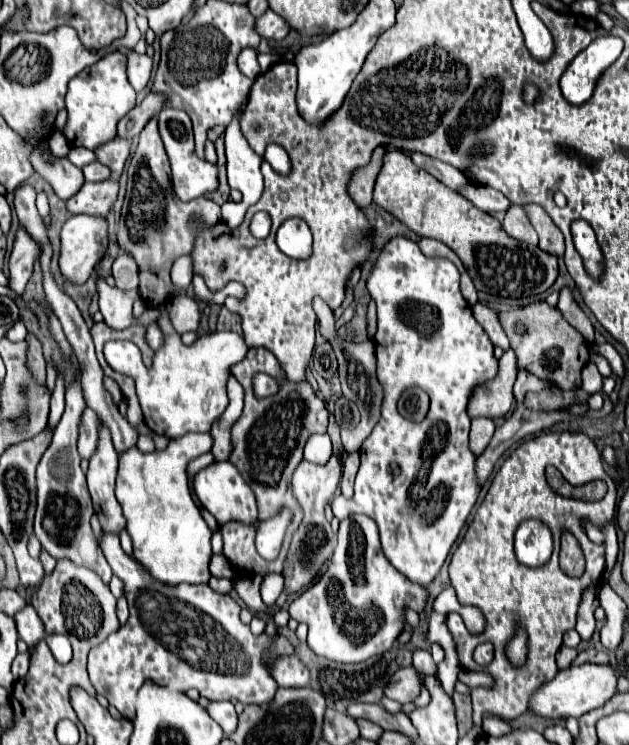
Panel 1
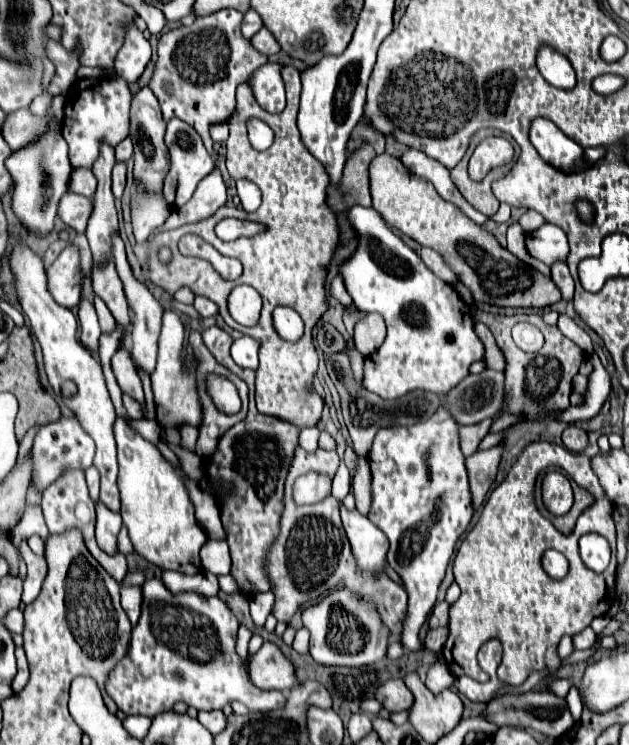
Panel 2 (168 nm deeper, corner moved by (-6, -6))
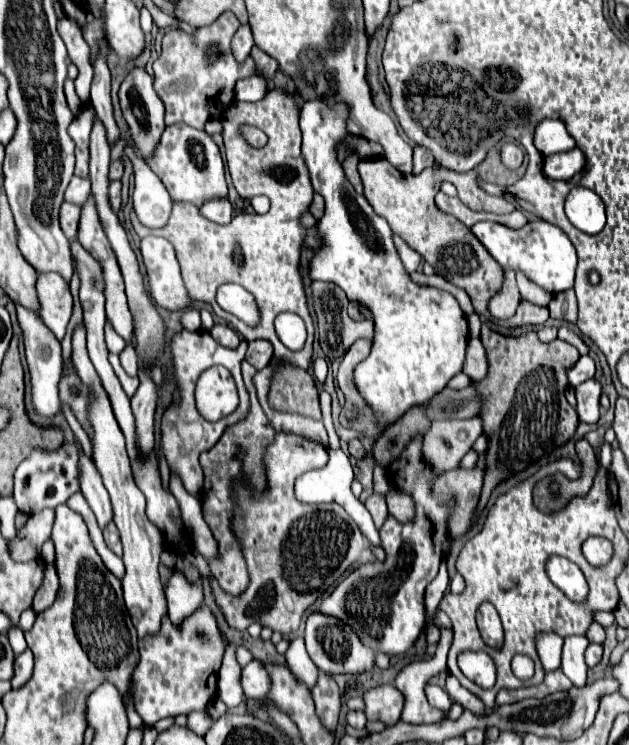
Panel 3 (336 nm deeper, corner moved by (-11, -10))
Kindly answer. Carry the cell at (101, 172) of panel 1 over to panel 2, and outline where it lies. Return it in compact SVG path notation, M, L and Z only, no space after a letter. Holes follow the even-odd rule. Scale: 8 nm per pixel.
M77 168L71 172L71 182L69 182L69 192L81 194L81 196L93 196L97 188L97 178L93 176L91 170L85 168Z

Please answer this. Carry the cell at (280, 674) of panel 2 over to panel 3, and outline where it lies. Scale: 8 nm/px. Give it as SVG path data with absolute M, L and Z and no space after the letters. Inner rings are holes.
M252 660L248 666L244 666L242 688L244 688L246 698L264 698L266 696L266 692L270 688L270 680L268 680L268 672L264 672L262 662Z

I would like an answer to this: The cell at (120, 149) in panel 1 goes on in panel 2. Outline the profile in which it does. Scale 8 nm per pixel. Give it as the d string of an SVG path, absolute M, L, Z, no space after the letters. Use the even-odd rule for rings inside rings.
M115 164L113 168L113 196L119 200L125 190L125 164Z

